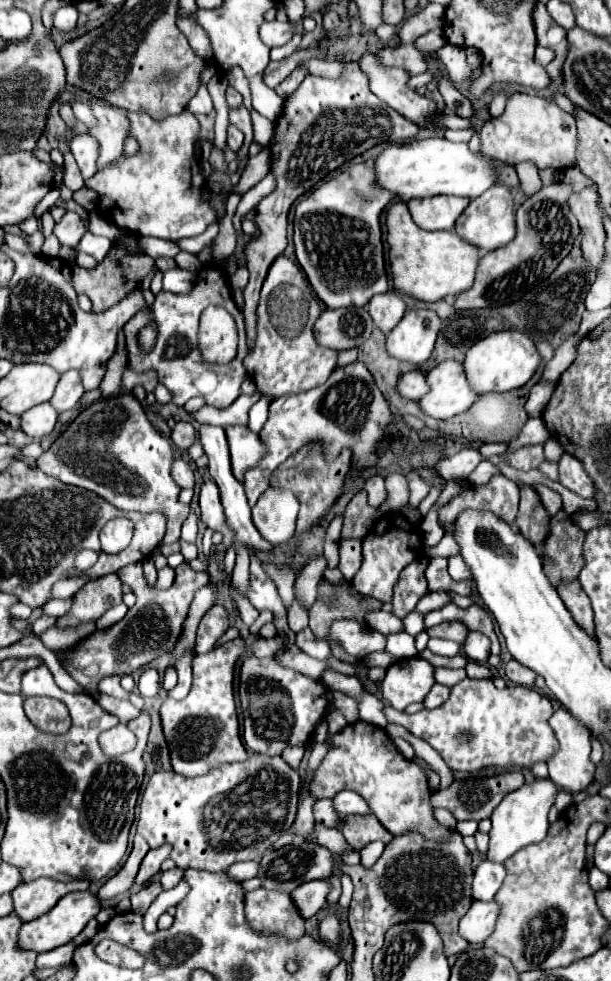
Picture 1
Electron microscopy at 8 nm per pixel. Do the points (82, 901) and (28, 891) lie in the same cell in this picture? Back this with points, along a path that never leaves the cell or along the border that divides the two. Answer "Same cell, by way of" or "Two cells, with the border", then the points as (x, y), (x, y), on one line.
Two cells, with the border (24, 923), (30, 922), (52, 910), (55, 904), (63, 899), (63, 896), (71, 892), (89, 889)

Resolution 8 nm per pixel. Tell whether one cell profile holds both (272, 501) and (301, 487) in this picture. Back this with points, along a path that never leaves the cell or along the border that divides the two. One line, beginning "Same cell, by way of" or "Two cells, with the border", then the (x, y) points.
Two cells, with the border (271, 487), (288, 488), (299, 499), (300, 510), (298, 513), (296, 523), (296, 535)

